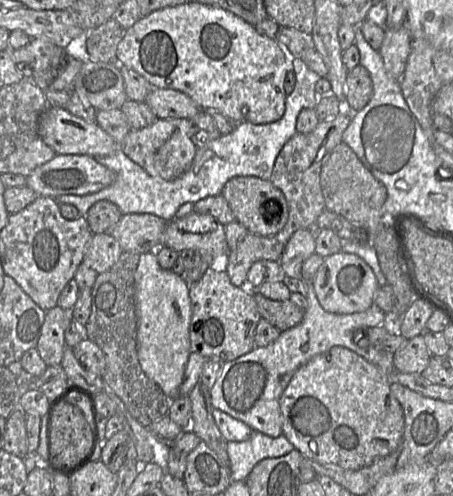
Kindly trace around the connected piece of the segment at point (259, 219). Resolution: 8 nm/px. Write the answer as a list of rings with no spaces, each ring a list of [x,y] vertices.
[[[237,176],[229,180],[221,193],[229,203],[236,221],[249,233],[264,237],[278,234],[289,218],[289,207],[284,194],[270,180],[254,176]]]

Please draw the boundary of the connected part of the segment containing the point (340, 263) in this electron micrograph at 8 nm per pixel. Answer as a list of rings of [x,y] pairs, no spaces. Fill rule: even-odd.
[[[342,251],[328,256],[311,282],[321,307],[333,314],[353,314],[368,310],[374,305],[378,289],[375,274],[360,257]]]

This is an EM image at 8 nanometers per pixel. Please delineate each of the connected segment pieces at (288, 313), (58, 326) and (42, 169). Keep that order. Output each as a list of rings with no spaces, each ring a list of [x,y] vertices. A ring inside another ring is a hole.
[[[253,291],[253,297],[261,318],[267,320],[280,332],[297,326],[304,318],[305,310],[300,309],[289,300],[271,300],[264,297],[258,291]]]
[[[59,305],[45,312],[36,349],[48,366],[61,365],[66,347],[64,333],[70,320],[74,320],[71,310],[65,310]]]
[[[56,154],[53,159],[36,167],[27,176],[27,186],[39,196],[52,198],[63,195],[88,195],[96,193],[112,184],[113,173],[89,155]]]

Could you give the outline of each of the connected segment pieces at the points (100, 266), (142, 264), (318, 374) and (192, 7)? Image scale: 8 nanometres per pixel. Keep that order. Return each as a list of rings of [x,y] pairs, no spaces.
[[[110,233],[93,234],[82,263],[99,274],[108,270],[118,260],[121,253],[120,244]]]
[[[156,251],[140,254],[135,273],[137,355],[143,372],[170,399],[179,396],[185,368],[191,353],[189,328],[192,307],[189,284],[171,269],[161,268]]]
[[[334,346],[301,366],[279,404],[283,435],[305,458],[359,470],[393,453],[404,432],[403,408],[392,394],[391,378],[351,350]]]
[[[195,1],[156,10],[147,16],[142,16],[132,27],[125,31],[124,38],[117,49],[117,62],[144,77],[153,88],[173,89],[188,95],[202,110],[218,112],[231,118],[236,123],[269,124],[280,120],[285,112],[287,95],[284,91],[284,81],[288,71],[292,70],[292,58],[276,39],[270,39],[259,34],[255,26],[247,23],[234,13],[218,6],[205,5]]]

